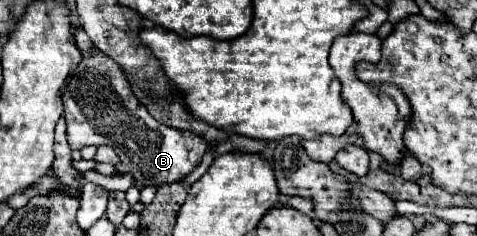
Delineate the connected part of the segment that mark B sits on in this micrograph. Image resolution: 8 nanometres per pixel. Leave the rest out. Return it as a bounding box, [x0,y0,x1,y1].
[64,47,208,185]

